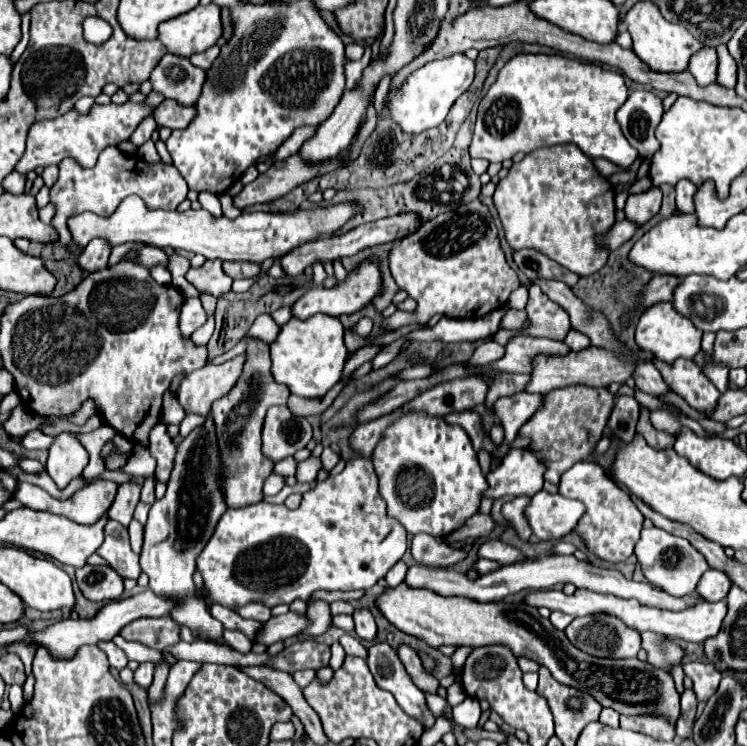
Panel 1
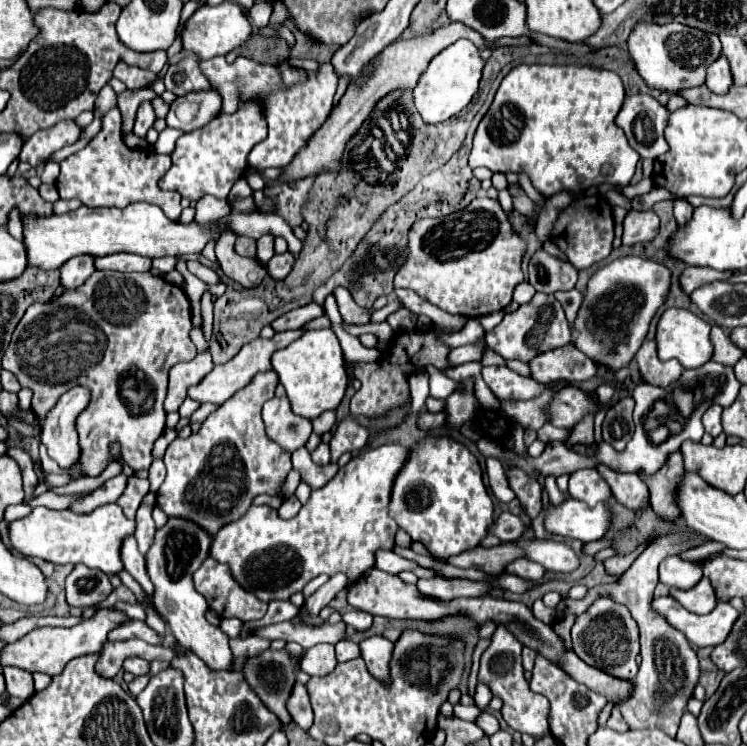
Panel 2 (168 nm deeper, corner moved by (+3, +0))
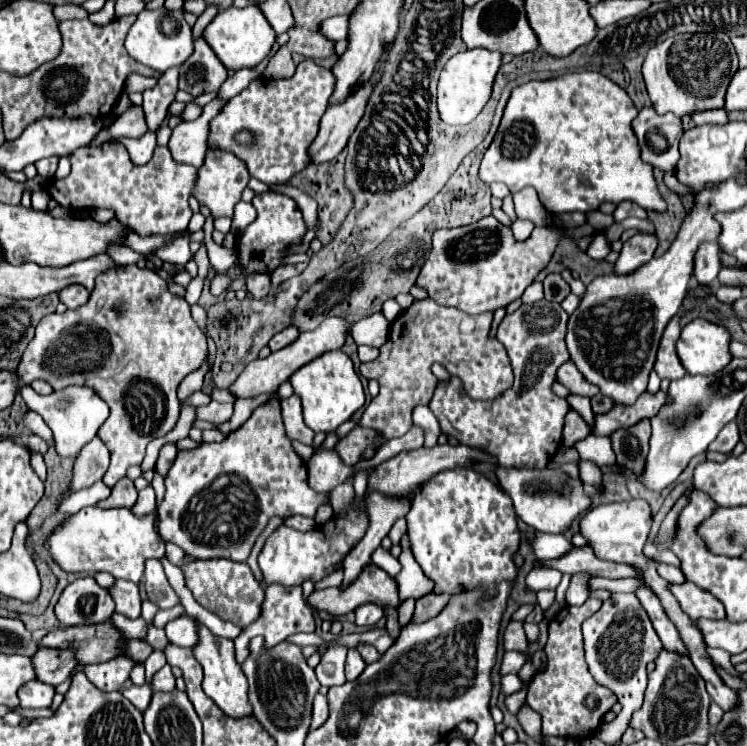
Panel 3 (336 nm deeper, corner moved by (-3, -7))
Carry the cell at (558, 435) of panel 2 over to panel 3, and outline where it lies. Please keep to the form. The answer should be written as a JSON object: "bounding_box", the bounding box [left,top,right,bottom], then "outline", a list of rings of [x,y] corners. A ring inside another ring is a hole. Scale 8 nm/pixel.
{"bounding_box":[575,436,616,466],"outline":[[[587,436],[585,440],[579,440],[579,444],[575,444],[581,460],[593,460],[599,466],[615,466],[616,456],[609,438],[605,436]]]}

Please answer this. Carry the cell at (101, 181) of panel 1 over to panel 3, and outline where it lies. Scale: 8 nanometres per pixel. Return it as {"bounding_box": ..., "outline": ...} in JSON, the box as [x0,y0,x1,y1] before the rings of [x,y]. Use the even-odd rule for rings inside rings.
{"bounding_box":[47,144,197,236],"outline":[[[105,144],[97,148],[81,148],[79,152],[73,152],[69,156],[71,160],[71,174],[67,178],[51,178],[47,182],[47,194],[57,200],[63,208],[67,210],[97,210],[97,208],[111,208],[117,214],[117,220],[127,224],[133,232],[139,236],[153,236],[153,234],[173,234],[181,232],[187,228],[189,218],[191,218],[191,208],[189,208],[189,196],[195,188],[197,180],[197,168],[189,164],[175,162],[171,156],[171,150],[167,146],[157,146],[153,158],[143,164],[135,166],[129,160],[127,150],[121,144]]]}

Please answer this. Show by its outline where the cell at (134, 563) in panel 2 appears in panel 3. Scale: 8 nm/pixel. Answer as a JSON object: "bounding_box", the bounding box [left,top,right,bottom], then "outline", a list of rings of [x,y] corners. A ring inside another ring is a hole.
{"bounding_box":[145,560,179,608],"outline":[[[147,560],[145,564],[145,590],[151,602],[159,608],[173,608],[179,604],[179,596],[169,586],[161,560]]]}

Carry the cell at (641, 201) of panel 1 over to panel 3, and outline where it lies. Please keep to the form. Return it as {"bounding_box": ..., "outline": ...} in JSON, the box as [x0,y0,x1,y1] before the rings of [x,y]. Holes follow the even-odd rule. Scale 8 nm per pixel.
{"bounding_box":[615,234,657,276],"outline":[[[635,234],[631,240],[623,242],[623,250],[615,262],[615,274],[625,276],[629,272],[635,272],[635,268],[641,268],[653,258],[655,248],[657,248],[657,236]]]}

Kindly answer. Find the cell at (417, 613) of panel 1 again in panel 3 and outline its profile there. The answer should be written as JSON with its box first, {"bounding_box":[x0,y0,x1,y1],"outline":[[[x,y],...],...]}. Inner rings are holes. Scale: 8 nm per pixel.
{"bounding_box":[307,564,399,616],"outline":[[[367,564],[349,586],[315,590],[307,598],[311,608],[325,610],[333,616],[349,614],[359,604],[367,602],[375,602],[379,606],[399,606],[399,598],[395,596],[395,580],[375,564]]]}

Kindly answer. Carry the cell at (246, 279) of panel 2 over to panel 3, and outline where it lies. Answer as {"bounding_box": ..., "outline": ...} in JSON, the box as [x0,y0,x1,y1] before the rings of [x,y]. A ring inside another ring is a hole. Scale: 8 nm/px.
{"bounding_box":[247,274,271,298],"outline":[[[255,274],[247,278],[247,290],[253,298],[265,298],[269,294],[269,288],[271,288],[271,280],[267,274]]]}

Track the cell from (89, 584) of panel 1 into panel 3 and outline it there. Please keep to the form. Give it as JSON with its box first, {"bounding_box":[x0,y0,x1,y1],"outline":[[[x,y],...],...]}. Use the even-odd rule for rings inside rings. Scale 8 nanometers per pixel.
{"bounding_box":[55,576,115,626],"outline":[[[93,576],[71,582],[55,604],[55,616],[61,626],[101,624],[115,612],[115,602],[107,588],[101,588]]]}

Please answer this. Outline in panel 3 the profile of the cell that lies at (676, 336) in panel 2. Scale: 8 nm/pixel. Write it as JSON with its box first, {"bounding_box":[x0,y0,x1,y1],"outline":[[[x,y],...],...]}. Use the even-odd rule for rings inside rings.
{"bounding_box":[677,318,731,376],"outline":[[[697,318],[683,328],[677,354],[685,370],[693,376],[713,376],[731,362],[731,334],[725,326]]]}

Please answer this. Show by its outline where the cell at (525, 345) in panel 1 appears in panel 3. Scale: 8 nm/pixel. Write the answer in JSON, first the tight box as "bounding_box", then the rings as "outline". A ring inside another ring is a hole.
{"bounding_box":[557,360,599,398],"outline":[[[571,360],[559,368],[557,380],[559,380],[563,386],[567,386],[567,388],[571,390],[571,394],[579,394],[579,396],[593,398],[593,396],[599,392],[599,388],[595,388],[593,384],[587,384],[585,376],[575,368],[575,364],[573,364]]]}

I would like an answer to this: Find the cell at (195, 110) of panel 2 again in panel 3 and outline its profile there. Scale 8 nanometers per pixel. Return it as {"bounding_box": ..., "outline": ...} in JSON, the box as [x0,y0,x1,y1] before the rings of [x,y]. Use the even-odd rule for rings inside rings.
{"bounding_box":[219,68,261,100],"outline":[[[243,68],[243,70],[237,70],[233,76],[229,76],[223,86],[219,88],[219,98],[227,100],[227,98],[233,98],[237,96],[241,90],[245,90],[253,80],[261,78],[261,72],[257,70],[251,70],[251,68]]]}

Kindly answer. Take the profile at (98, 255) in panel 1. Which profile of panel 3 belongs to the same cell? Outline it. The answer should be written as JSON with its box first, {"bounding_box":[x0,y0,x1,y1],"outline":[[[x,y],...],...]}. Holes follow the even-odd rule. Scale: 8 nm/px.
{"bounding_box":[59,284,90,308],"outline":[[[72,284],[63,288],[59,293],[59,300],[67,306],[67,308],[79,308],[87,302],[87,298],[90,296],[90,292],[80,284]]]}

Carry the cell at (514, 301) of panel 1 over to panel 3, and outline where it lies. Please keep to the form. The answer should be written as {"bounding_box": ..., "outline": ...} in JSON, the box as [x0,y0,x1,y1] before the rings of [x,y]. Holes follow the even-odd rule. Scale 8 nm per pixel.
{"bounding_box":[523,282,543,304],"outline":[[[533,282],[525,292],[523,292],[523,304],[529,302],[537,302],[543,298],[543,284],[541,282]]]}

